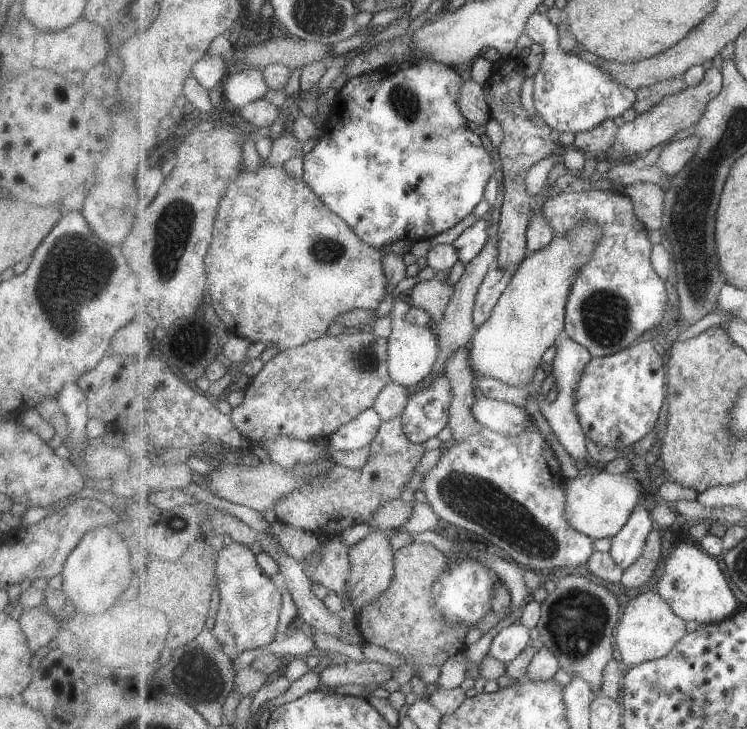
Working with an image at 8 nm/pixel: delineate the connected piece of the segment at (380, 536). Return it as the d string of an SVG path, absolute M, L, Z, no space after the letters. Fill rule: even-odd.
M375 529L366 538L349 548L348 554L352 563L350 588L353 591L343 597L343 600L345 603L352 603L357 610L361 610L379 599L392 584L396 574L395 548L392 546L391 537L380 529Z

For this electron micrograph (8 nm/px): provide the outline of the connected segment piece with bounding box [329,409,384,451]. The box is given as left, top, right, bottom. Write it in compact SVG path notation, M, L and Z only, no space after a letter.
M374 409L365 410L359 417L333 433L329 437L330 445L342 451L371 446L383 424L383 418Z

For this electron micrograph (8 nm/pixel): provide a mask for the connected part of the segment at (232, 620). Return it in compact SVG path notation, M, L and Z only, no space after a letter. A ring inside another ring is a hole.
M236 541L228 546L219 546L216 563L217 586L220 590L220 608L216 616L214 633L224 652L234 660L264 652L264 647L274 643L279 631L281 614L281 590L274 586L273 576L259 566L256 555Z

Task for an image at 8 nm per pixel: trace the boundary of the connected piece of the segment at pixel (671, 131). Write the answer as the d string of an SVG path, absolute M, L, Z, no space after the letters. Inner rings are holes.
M712 67L707 70L704 80L696 86L686 87L677 95L667 96L650 112L639 115L636 120L625 123L617 132L612 151L623 162L628 157L642 157L651 148L669 141L678 133L689 129L703 117L704 111L711 100L714 100L723 89L724 77L722 70Z

